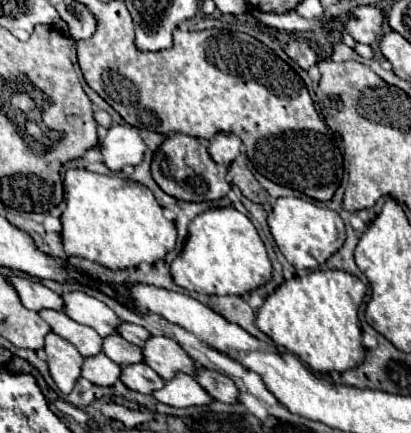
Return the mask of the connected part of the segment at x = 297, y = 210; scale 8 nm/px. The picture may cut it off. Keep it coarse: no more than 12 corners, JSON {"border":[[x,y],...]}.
{"border":[[281,197],[269,213],[295,269],[321,269],[345,243],[337,211]]}

